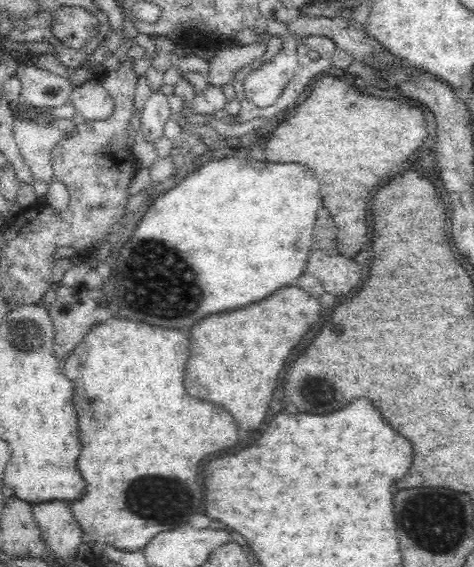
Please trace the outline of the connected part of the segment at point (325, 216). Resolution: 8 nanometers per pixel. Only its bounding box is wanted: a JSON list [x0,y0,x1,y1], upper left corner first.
[305,208,362,296]

